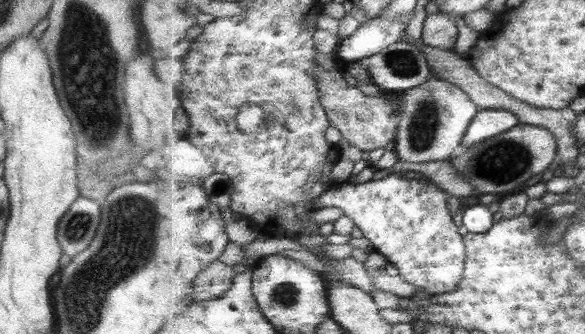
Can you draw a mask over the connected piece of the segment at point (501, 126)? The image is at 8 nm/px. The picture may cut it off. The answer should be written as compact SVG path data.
M490 108L480 110L478 116L472 122L462 148L474 147L484 141L490 141L492 137L508 133L521 123L520 116L513 111Z

